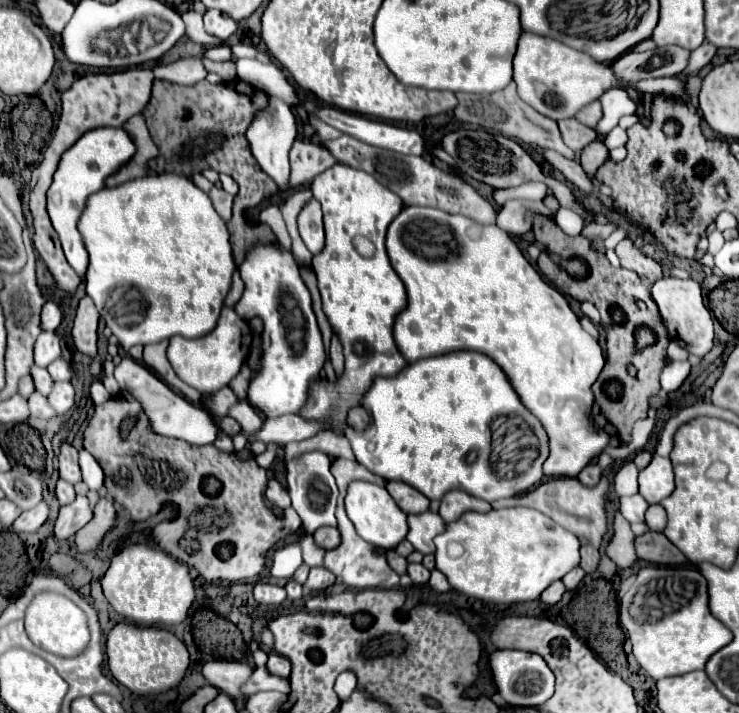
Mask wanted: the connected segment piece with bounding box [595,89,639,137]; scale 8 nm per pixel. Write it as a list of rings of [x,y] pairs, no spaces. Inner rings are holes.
[[[613,89],[613,91],[605,91],[605,95],[601,95],[601,107],[603,107],[603,117],[597,123],[595,131],[597,135],[605,137],[619,121],[619,117],[629,115],[629,113],[637,113],[637,103],[629,99],[629,95],[621,89]]]

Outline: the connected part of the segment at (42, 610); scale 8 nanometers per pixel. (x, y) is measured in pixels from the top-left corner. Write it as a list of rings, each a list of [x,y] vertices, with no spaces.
[[[41,591],[33,597],[25,611],[25,631],[29,639],[59,657],[75,657],[79,655],[87,643],[89,643],[89,629],[87,629],[87,617],[85,613],[67,597],[55,593],[55,591]]]

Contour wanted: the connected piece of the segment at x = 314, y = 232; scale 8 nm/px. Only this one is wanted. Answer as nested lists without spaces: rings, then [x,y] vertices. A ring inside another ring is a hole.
[[[309,199],[299,217],[297,217],[297,223],[299,223],[299,233],[301,233],[301,239],[305,241],[307,249],[315,255],[323,249],[325,245],[325,233],[323,233],[323,217],[321,217],[321,205],[317,199]]]

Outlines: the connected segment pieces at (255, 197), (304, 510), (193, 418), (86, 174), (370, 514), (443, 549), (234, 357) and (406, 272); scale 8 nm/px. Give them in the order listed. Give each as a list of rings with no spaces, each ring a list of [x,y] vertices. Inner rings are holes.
[[[155,79],[151,101],[143,111],[151,139],[161,153],[149,161],[149,169],[157,173],[177,173],[191,177],[193,173],[203,171],[209,165],[217,173],[231,175],[237,181],[239,193],[233,201],[233,217],[227,223],[233,259],[237,265],[243,263],[245,251],[249,251],[249,247],[255,247],[257,243],[279,245],[269,227],[265,227],[259,219],[249,219],[251,209],[259,207],[263,199],[279,191],[273,179],[269,179],[269,175],[265,175],[253,159],[245,139],[245,129],[249,127],[255,111],[266,106],[266,96],[242,81],[221,82],[217,85],[201,81],[195,87],[181,87],[169,81]]]
[[[307,453],[307,463],[291,463],[291,469],[287,473],[287,489],[293,509],[299,513],[303,521],[303,529],[309,533],[313,533],[323,525],[337,527],[337,519],[335,519],[337,485],[335,485],[335,477],[329,471],[329,465],[331,459],[325,453]]]
[[[123,357],[121,363],[115,367],[115,379],[117,379],[120,391],[131,391],[131,395],[143,405],[155,433],[177,437],[193,445],[207,445],[215,441],[219,433],[219,425],[209,417],[209,413],[203,407],[197,407],[189,403],[187,399],[183,399],[181,395],[177,395],[175,391],[171,391],[157,375],[147,371],[145,365],[141,365],[132,357]]]
[[[103,127],[87,131],[65,155],[61,155],[61,163],[57,165],[57,171],[53,175],[53,183],[47,191],[47,211],[51,217],[51,223],[59,235],[59,241],[63,245],[65,257],[69,265],[75,269],[79,277],[85,277],[87,271],[87,251],[83,247],[81,235],[77,231],[77,221],[81,211],[85,209],[85,201],[89,195],[101,191],[105,187],[105,179],[117,171],[117,167],[125,165],[135,153],[135,145],[131,137],[117,127]]]
[[[353,481],[345,495],[345,509],[357,533],[377,549],[397,547],[407,535],[407,515],[397,507],[397,503],[393,503],[393,497],[381,485],[367,481]]]
[[[509,507],[509,509],[493,509],[489,513],[467,511],[461,519],[447,523],[445,533],[435,539],[435,567],[447,577],[449,585],[469,597],[491,601],[491,603],[523,603],[539,599],[541,591],[549,587],[553,579],[561,579],[569,569],[579,565],[579,539],[567,529],[553,523],[547,515],[529,507]],[[459,543],[463,553],[459,557],[449,557],[447,545]]]
[[[231,307],[221,309],[221,317],[211,333],[199,339],[185,339],[185,337],[173,337],[169,339],[167,347],[167,359],[187,385],[195,387],[201,393],[215,393],[229,385],[229,381],[239,373],[243,361],[249,355],[251,345],[251,329],[245,319],[241,319]]]
[[[405,207],[387,229],[387,253],[409,297],[407,307],[395,317],[393,325],[395,345],[401,355],[409,363],[459,349],[493,357],[511,379],[523,405],[537,415],[547,429],[551,455],[543,465],[545,475],[577,477],[579,471],[609,445],[609,435],[601,433],[591,421],[591,385],[597,381],[605,357],[599,343],[583,331],[567,299],[543,281],[505,231],[493,225],[477,225],[463,215],[449,215],[433,207]]]

